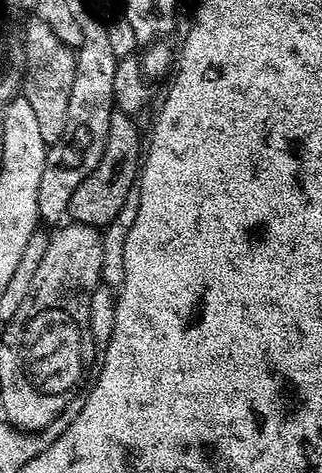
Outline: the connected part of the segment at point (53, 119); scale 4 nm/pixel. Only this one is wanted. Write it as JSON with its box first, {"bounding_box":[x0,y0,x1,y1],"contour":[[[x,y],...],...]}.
{"bounding_box":[21,17,75,145],"contour":[[[36,17],[29,19],[21,30],[21,55],[27,58],[27,80],[24,83],[22,80],[21,95],[29,101],[41,128],[41,137],[50,145],[59,140],[65,129],[69,92],[73,89],[75,76],[75,51],[63,44],[45,21]]]}

